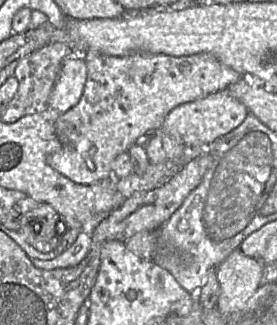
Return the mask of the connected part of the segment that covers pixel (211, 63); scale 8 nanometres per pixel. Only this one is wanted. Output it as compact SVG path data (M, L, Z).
M92 52L82 55L87 66L83 95L77 105L60 114L54 123L61 149L46 159L53 169L81 185L94 184L112 177L112 163L115 158L127 152L132 145L142 143L153 131L160 129L166 116L177 106L225 90L243 78L242 74L208 53L181 57L141 52L125 56L108 56Z

